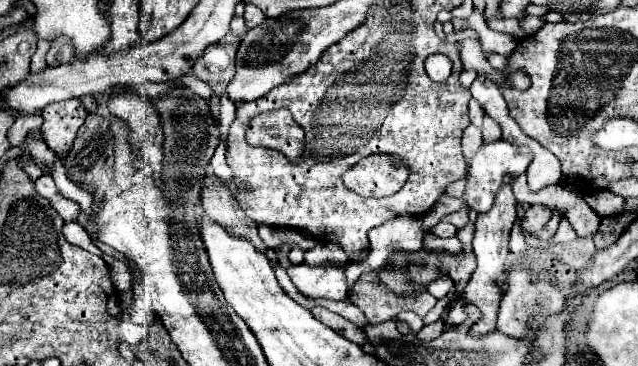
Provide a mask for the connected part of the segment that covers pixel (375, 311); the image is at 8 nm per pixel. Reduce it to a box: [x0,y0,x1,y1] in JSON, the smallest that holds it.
[351,271,437,323]

